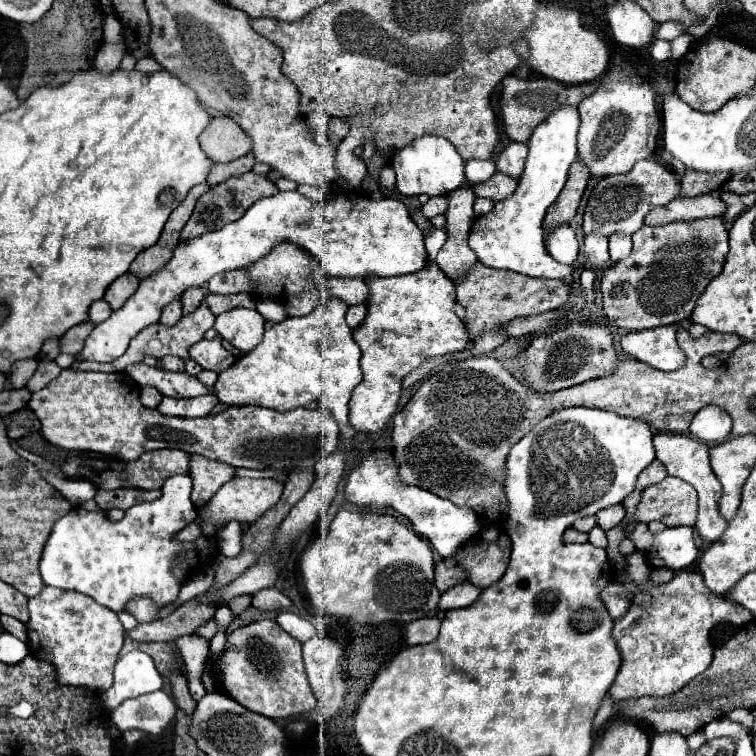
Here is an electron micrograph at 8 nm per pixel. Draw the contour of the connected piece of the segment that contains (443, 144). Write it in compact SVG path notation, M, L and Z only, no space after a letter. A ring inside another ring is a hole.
M421 136L397 154L393 154L389 160L389 166L397 174L397 190L403 196L443 196L461 186L467 186L463 164L465 162L455 150L455 146L441 136Z

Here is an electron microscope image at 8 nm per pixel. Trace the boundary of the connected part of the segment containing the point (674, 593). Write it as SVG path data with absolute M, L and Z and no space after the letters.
M637 550L627 556L623 586L631 590L633 600L627 614L615 620L613 626L613 640L621 652L621 668L613 686L609 688L609 696L615 702L679 692L685 684L709 668L713 660L709 632L715 624L747 624L753 620L751 612L741 604L715 596L703 584L703 576L699 572L677 572L675 578L667 582L667 600L651 600L659 594L659 588L647 586L649 576L651 566L643 552Z

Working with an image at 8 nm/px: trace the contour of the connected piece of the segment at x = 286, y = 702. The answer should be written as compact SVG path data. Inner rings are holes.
M267 618L237 628L227 636L221 686L245 708L273 720L297 716L315 708L315 694L311 692L311 684L303 668L301 642Z

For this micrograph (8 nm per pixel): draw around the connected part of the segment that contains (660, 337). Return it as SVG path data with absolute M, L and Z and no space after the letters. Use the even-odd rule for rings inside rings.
M659 326L643 332L629 332L621 338L621 348L627 356L637 358L665 372L685 364L685 352L675 340L675 326Z

